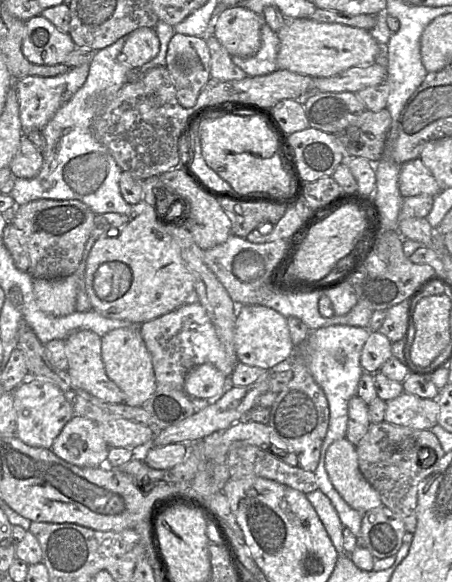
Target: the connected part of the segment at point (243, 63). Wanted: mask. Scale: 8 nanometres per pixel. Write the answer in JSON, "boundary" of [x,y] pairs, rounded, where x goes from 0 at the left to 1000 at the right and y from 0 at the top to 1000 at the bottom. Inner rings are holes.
{"boundary":[[[584,40],[577,48],[577,81],[558,98],[533,100],[513,96],[513,105],[549,131],[580,131],[615,120],[613,95],[619,81],[615,58]]]}

